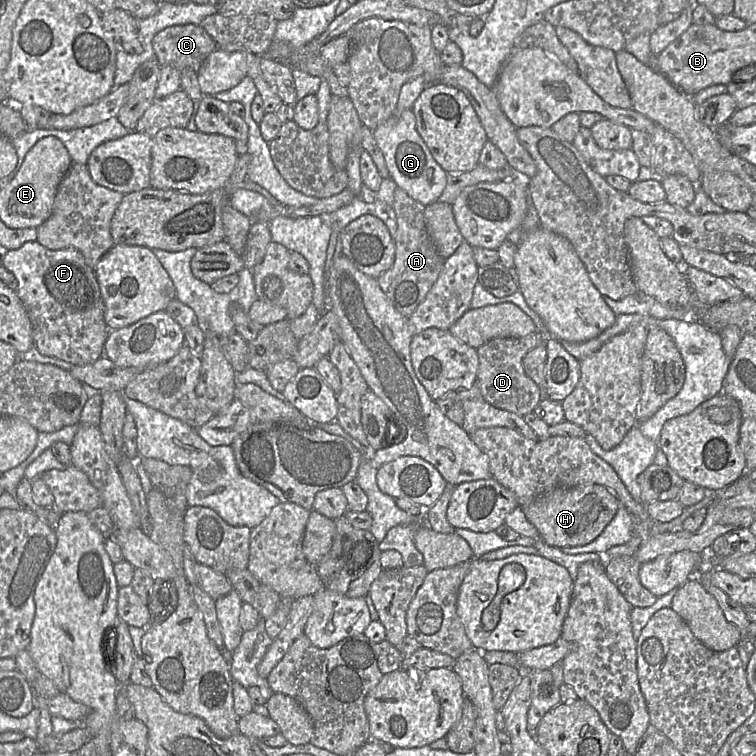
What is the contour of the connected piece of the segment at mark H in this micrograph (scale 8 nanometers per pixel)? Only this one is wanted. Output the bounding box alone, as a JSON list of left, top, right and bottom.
[522,484,619,547]

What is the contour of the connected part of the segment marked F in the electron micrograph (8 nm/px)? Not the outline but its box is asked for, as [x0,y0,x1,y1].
[2,241,109,366]

